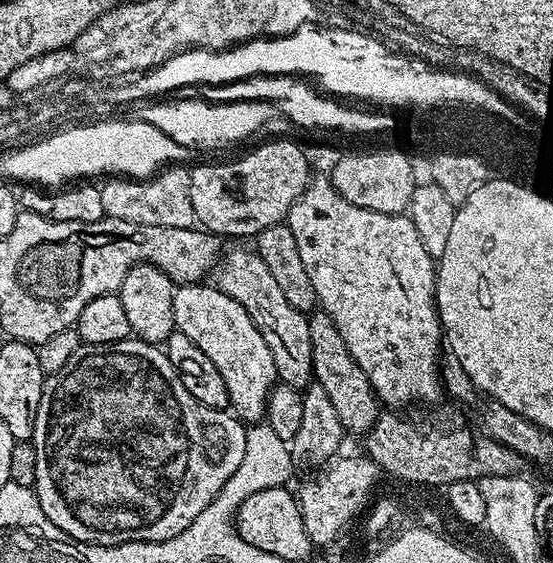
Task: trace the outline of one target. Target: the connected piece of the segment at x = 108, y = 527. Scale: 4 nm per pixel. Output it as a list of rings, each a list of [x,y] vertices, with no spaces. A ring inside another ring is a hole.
[[[136,337],[107,345],[84,344],[79,349],[75,349],[75,353],[71,353],[71,357],[67,360],[67,365],[63,365],[63,369],[48,376],[43,385],[31,442],[34,449],[37,450],[37,460],[35,461],[37,500],[43,513],[51,521],[51,525],[63,529],[63,533],[75,541],[94,543],[104,547],[120,543],[167,541],[171,537],[183,533],[183,529],[187,529],[187,525],[191,525],[195,521],[195,517],[199,517],[199,513],[203,513],[203,509],[207,509],[207,505],[211,505],[211,501],[219,493],[219,489],[225,488],[230,483],[235,469],[240,468],[239,461],[247,458],[249,449],[247,427],[242,420],[228,410],[208,407],[195,401],[195,397],[191,397],[191,393],[187,393],[183,381],[179,381],[164,350],[158,344],[144,343],[142,339]]]

